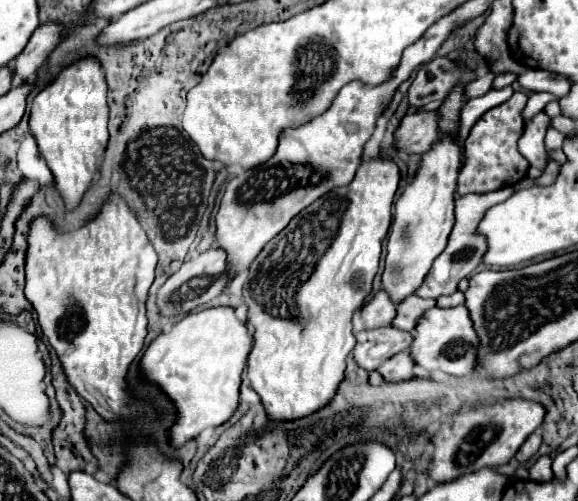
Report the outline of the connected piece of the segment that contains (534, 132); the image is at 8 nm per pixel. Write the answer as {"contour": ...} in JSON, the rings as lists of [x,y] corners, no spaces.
{"contour":[[[544,111],[538,113],[524,129],[524,135],[520,137],[518,149],[520,153],[528,159],[530,165],[544,170],[547,166],[547,152],[544,144],[544,138],[548,126],[552,123],[552,119],[548,117]]]}

